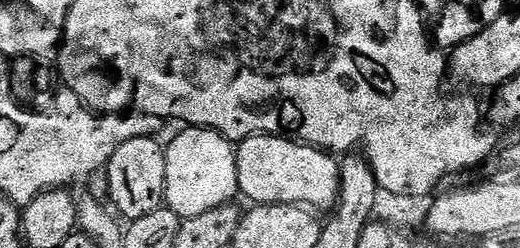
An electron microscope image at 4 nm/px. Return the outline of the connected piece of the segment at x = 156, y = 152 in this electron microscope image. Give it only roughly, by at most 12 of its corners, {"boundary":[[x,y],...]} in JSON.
{"boundary":[[153,136],[105,165],[120,217],[145,218],[167,198],[167,149]]}

